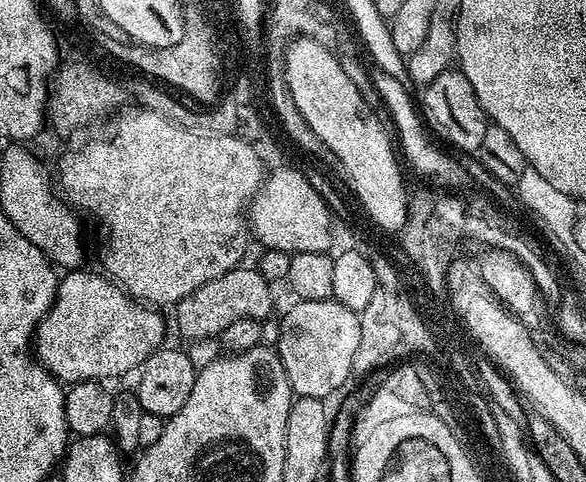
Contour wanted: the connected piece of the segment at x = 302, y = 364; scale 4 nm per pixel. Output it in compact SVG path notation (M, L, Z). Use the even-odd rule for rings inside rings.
M303 299L295 304L295 307L282 319L282 332L278 335L276 350L282 359L282 364L286 367L295 396L325 400L326 395L340 390L345 385L346 378L352 375L353 358L356 357L361 339L359 312L340 305L334 299L324 301Z

